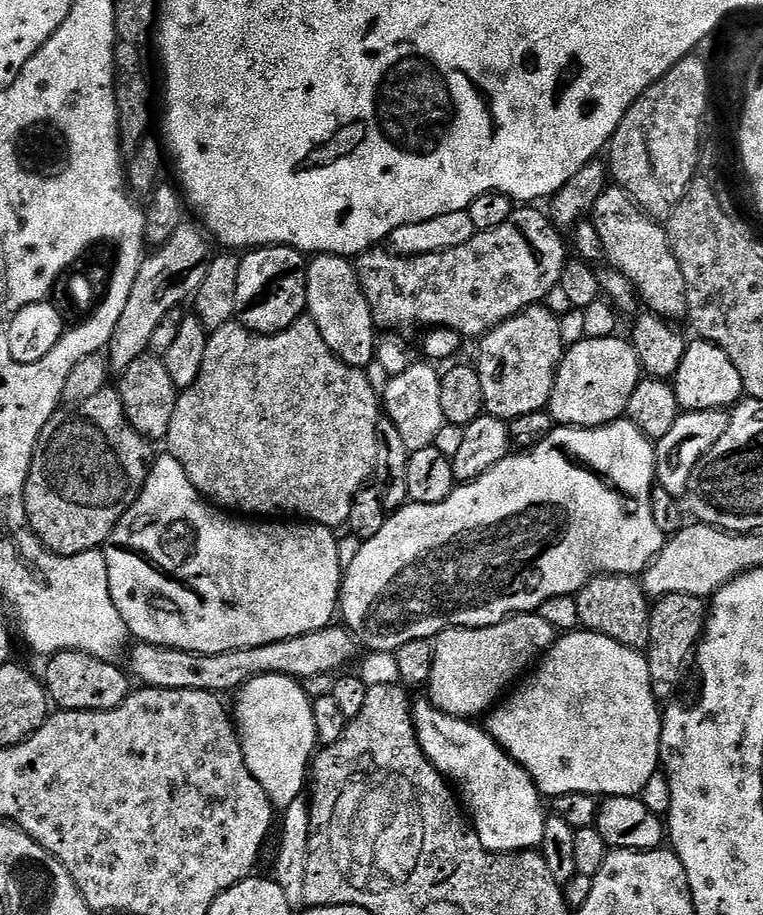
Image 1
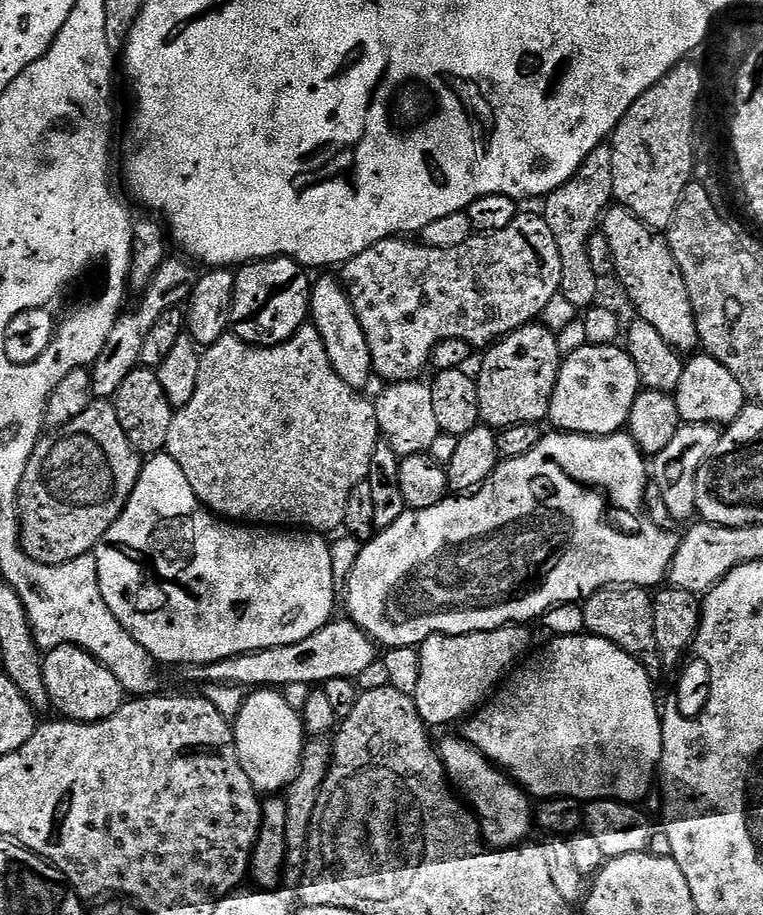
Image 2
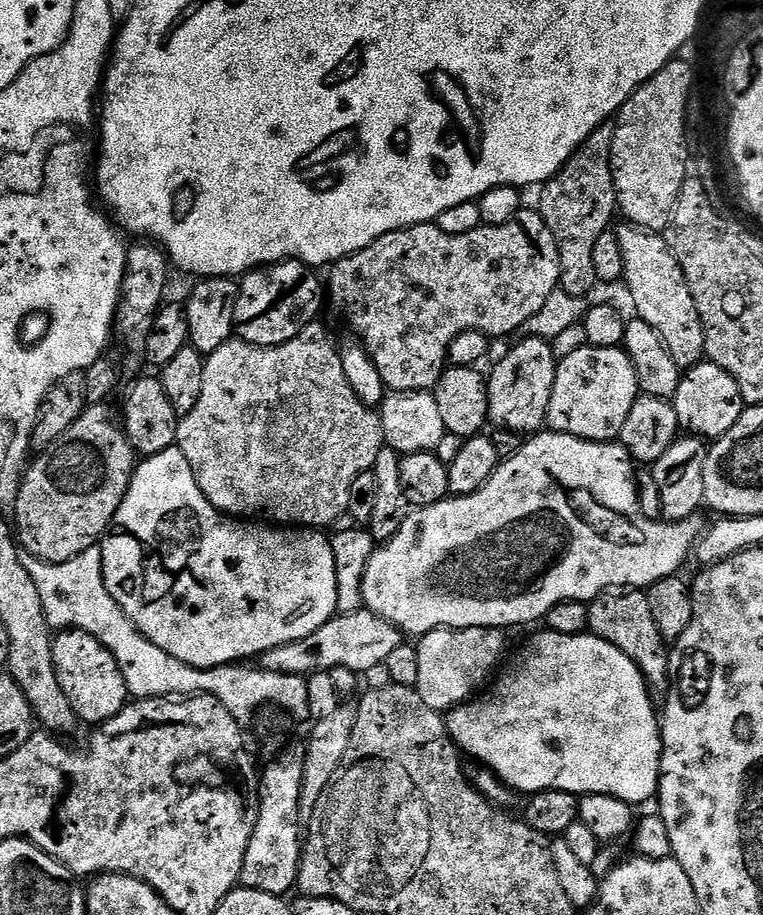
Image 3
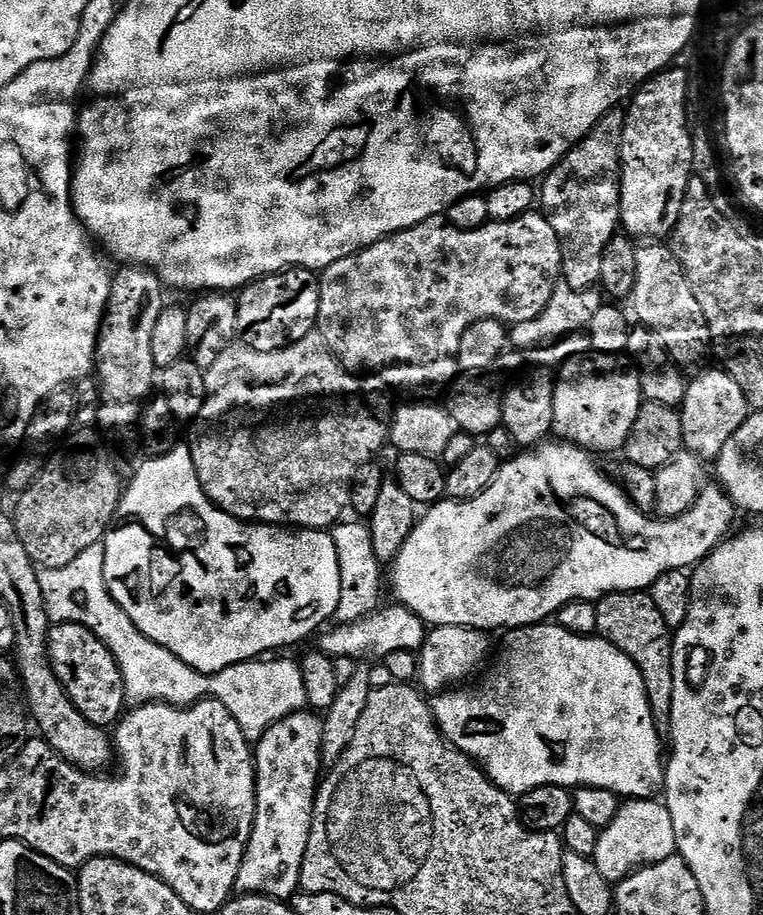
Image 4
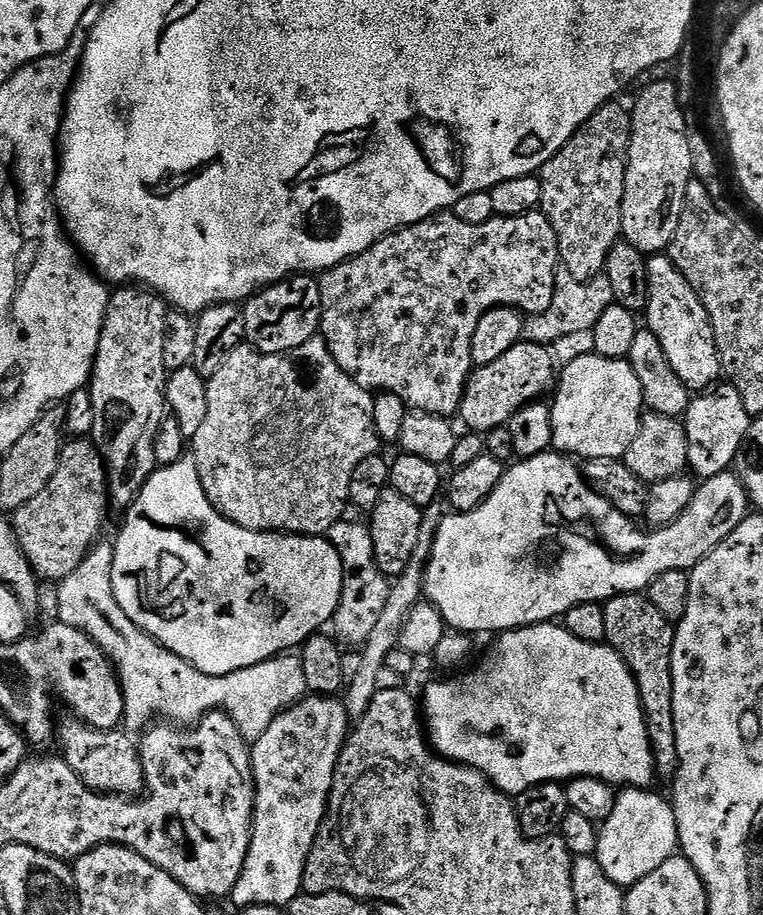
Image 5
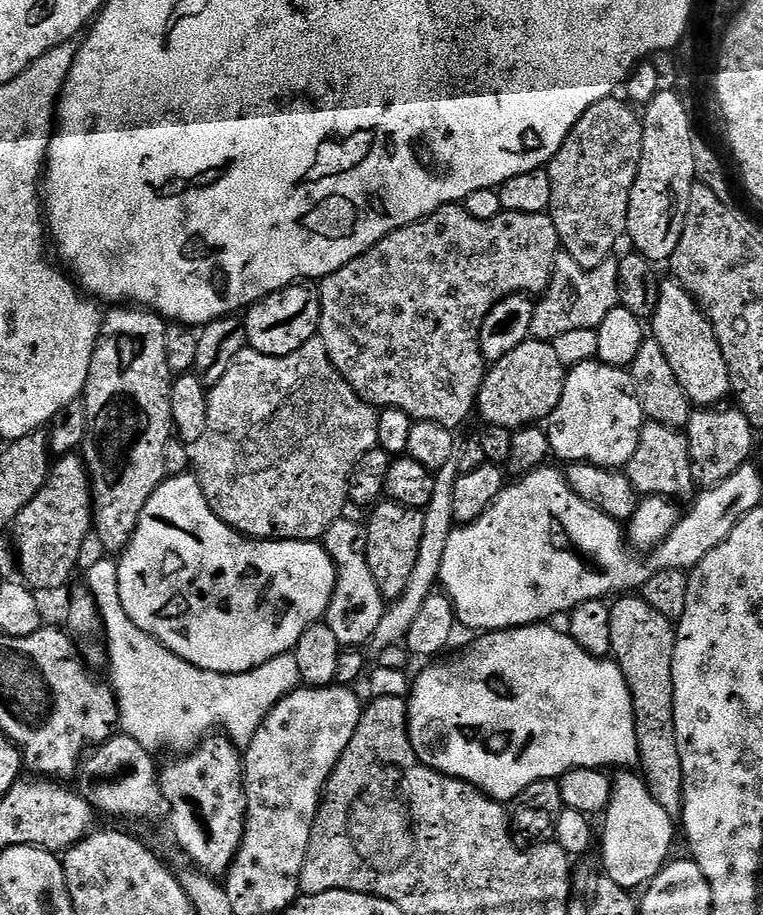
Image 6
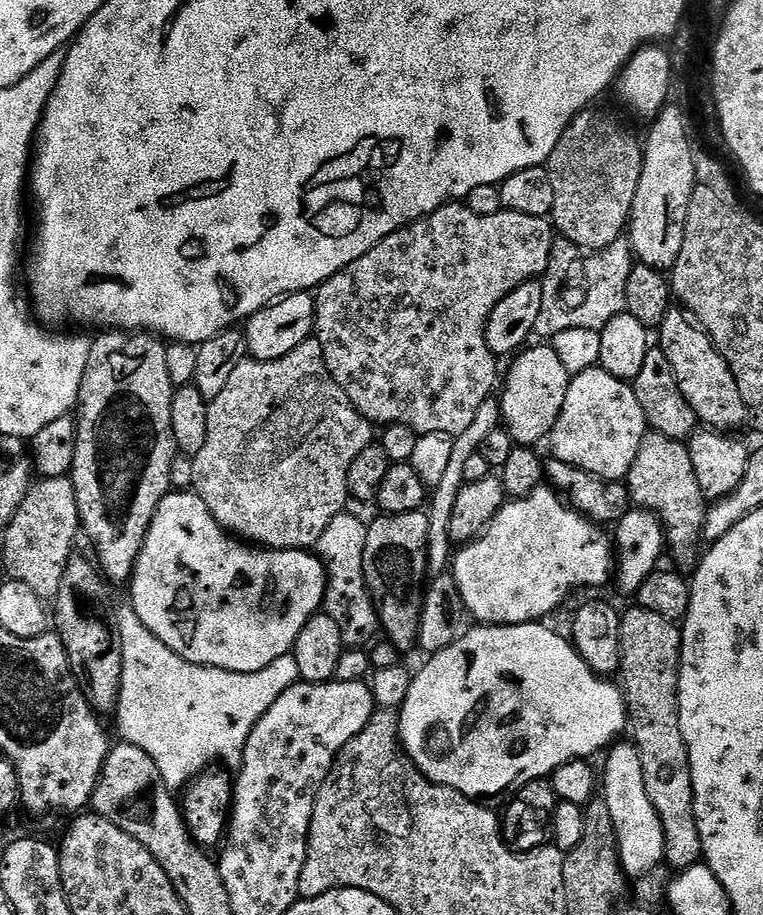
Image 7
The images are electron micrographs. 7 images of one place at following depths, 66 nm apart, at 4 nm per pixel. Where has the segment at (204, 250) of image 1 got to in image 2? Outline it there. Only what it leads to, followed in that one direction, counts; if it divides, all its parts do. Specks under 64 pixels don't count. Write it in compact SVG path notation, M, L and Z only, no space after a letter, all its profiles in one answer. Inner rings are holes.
M168 257L162 267L156 269L155 278L143 291L142 300L136 308L121 313L116 320L113 330L110 330L110 337L107 338L102 353L91 365L92 373L92 394L95 399L109 399L115 397L116 392L121 388L122 382L126 380L127 374L139 367L143 359L145 336L149 334L155 322L162 316L166 309L185 303L190 297L192 287L200 277L195 263L190 264L184 258Z

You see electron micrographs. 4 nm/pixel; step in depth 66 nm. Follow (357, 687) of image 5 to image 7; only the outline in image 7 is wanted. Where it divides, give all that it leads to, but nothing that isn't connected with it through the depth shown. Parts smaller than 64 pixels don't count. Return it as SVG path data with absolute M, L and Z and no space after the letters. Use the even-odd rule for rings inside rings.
M490 398L486 402L482 402L482 406L478 406L478 414L474 414L474 422L470 422L470 426L466 426L466 430L462 430L462 434L458 434L453 439L454 451L450 454L449 468L446 470L442 482L438 484L436 489L431 491L430 503L426 508L428 521L430 522L430 534L428 535L429 573L444 574L449 571L450 561L454 556L454 545L450 538L450 517L454 515L454 502L458 502L458 494L465 486L462 469L466 466L470 454L480 451L482 442L486 442L486 437L490 435L490 430L501 427L501 424L499 403Z

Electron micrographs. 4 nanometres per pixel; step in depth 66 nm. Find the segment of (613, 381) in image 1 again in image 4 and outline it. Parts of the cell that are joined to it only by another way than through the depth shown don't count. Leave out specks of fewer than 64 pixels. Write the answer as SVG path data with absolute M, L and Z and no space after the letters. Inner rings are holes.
M594 351L565 360L558 372L560 377L554 380L553 433L563 443L574 444L589 454L619 453L630 438L642 403L640 373L627 359Z

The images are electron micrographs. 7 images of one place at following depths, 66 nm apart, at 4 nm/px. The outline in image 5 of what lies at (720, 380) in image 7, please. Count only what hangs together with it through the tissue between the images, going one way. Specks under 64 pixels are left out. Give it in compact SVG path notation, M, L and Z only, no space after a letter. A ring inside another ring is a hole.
M657 254L648 263L648 316L647 331L662 342L662 350L670 366L674 366L674 374L682 378L688 391L699 394L715 385L721 379L720 351L714 338L714 326L710 322L710 314L706 314L706 306L698 298L698 294L686 282L686 278L674 266L671 256Z

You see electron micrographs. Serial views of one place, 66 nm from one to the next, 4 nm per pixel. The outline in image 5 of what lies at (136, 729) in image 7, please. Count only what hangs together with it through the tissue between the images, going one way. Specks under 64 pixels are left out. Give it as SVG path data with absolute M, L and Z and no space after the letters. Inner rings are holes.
M104 543L93 544L78 570L59 581L56 612L60 615L57 616L59 623L87 632L112 661L112 667L120 677L120 689L124 692L123 723L129 724L129 729L147 729L157 718L176 726L188 726L208 712L222 711L236 723L244 740L254 742L270 730L270 722L274 722L278 714L309 695L299 655L281 654L266 662L258 662L258 666L234 670L234 674L207 676L202 670L190 666L190 662L178 658L178 654L166 650L154 637L147 636L126 618L126 610L122 610L118 598L114 598L114 550L111 543Z

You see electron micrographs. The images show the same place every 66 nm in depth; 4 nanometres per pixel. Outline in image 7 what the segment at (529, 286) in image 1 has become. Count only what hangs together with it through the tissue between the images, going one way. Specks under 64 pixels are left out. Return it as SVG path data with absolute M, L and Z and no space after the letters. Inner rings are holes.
M453 202L443 204L438 210L434 210L429 216L424 216L421 220L416 220L412 224L406 224L399 228L394 234L390 234L374 250L362 254L358 262L350 262L338 274L334 274L325 284L321 284L316 297L316 326L314 329L315 339L320 341L322 354L334 382L342 386L346 398L368 420L376 426L387 426L391 424L401 424L409 427L414 433L420 436L426 434L446 434L455 438L474 422L474 414L478 414L478 406L486 402L493 395L492 387L497 387L496 364L497 357L493 356L488 343L486 342L486 326L494 306L506 298L518 286L522 286L527 280L534 280L543 276L550 259L550 250L554 239L554 228L545 217L531 216L530 214L518 214L501 210L498 214L483 216L474 214L463 203Z

